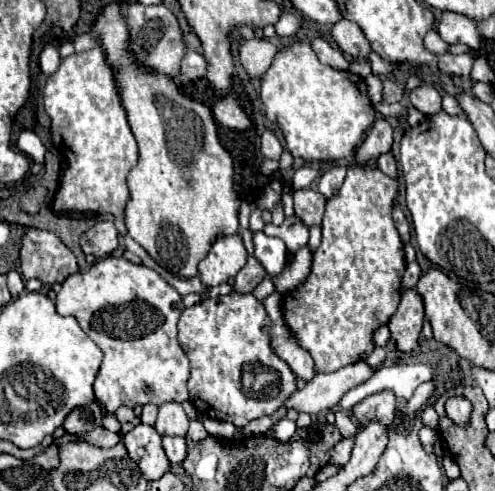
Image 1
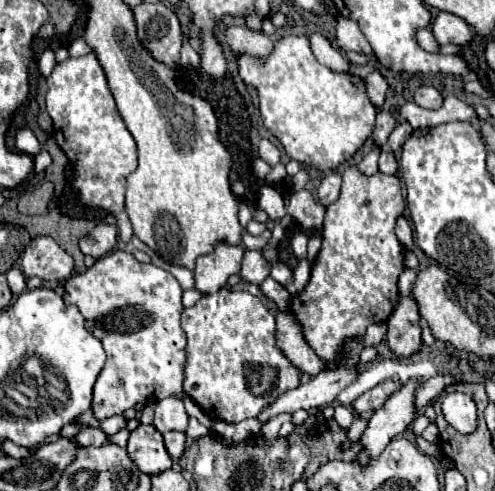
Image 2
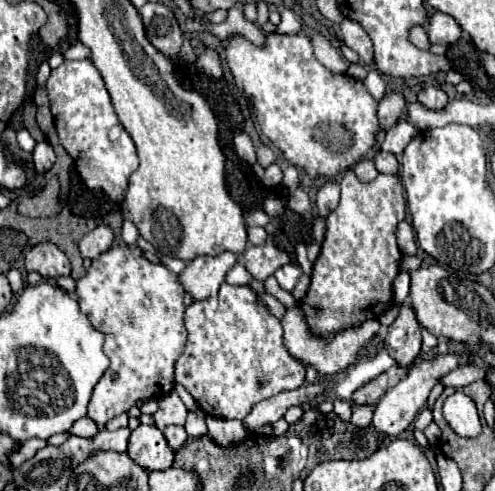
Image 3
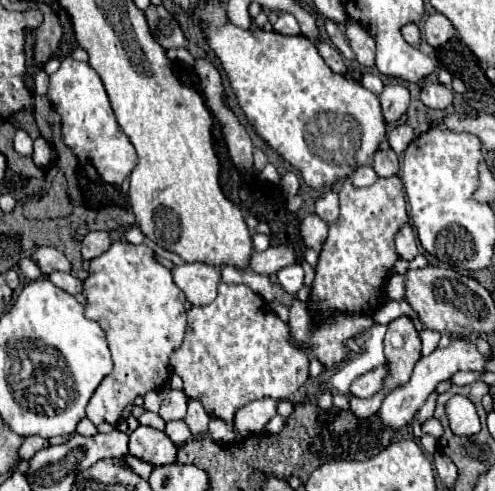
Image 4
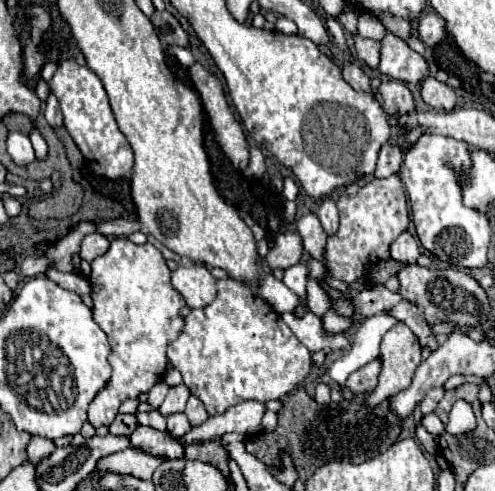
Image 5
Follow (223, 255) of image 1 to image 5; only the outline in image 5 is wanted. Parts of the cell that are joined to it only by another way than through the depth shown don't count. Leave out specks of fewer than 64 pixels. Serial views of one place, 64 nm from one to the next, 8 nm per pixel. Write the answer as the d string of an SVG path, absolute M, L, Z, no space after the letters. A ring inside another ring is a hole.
M202 264L178 266L172 272L172 284L190 308L208 306L216 296L216 278Z

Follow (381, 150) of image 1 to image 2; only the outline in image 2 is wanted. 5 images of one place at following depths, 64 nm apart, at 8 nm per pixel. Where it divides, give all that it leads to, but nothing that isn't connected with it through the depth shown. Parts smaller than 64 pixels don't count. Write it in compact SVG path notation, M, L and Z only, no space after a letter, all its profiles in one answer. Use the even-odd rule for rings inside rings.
M388 108L380 110L378 118L376 118L376 128L374 128L372 136L370 136L378 148L382 148L388 142L388 136L394 130L394 126L396 126L396 120L394 120L392 112Z

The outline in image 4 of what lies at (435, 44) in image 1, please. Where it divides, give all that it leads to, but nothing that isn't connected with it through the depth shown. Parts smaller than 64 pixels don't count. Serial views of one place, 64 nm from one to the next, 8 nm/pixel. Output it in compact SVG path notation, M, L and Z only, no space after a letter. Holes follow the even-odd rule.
M406 24L406 26L402 28L402 36L404 36L404 40L406 40L408 44L412 44L412 46L418 46L418 44L422 42L422 34L420 34L420 30L418 30L416 24Z

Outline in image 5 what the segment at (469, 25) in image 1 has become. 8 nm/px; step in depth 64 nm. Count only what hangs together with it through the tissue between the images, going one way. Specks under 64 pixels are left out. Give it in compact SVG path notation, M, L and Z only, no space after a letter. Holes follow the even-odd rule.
M436 12L424 14L418 24L418 36L426 46L436 46L446 36L446 20Z

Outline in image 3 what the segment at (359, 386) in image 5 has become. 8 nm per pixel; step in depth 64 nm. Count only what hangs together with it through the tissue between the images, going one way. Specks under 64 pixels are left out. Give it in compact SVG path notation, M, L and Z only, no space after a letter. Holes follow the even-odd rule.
M382 374L376 380L368 382L366 386L362 386L360 390L356 390L356 394L352 396L354 404L378 404L378 400L384 396L384 392L388 390L388 376Z

